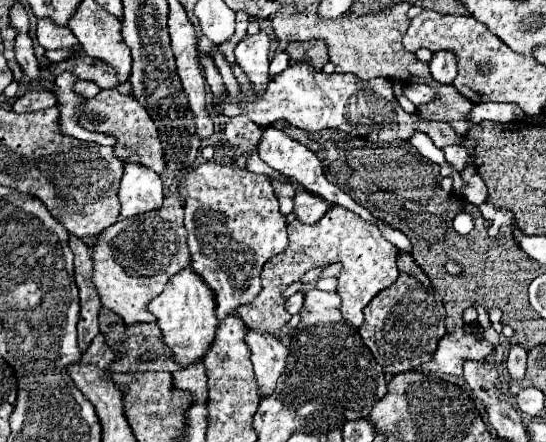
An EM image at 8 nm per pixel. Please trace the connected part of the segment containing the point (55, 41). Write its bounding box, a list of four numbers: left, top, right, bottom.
[37,19,79,57]

